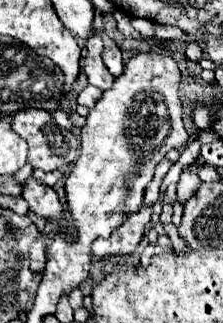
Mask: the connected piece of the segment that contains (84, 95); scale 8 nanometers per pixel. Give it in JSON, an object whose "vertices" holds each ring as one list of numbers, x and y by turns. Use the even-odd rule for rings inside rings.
{"vertices":[[87,84,83,90,81,90,81,94,77,96,77,102,81,104,81,106,87,106,87,108,93,108,95,106,95,102,101,98,101,90,99,88,95,88,95,86,91,86,91,84]]}

